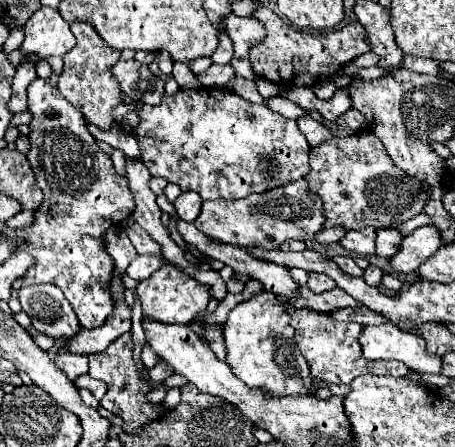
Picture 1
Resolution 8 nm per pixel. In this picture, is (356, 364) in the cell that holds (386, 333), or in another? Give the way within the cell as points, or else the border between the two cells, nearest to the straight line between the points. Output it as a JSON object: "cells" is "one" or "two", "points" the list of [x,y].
{"cells":"two","points":[[362,325],[358,343],[360,343],[362,355],[368,361],[394,360],[404,363],[411,370]]}

